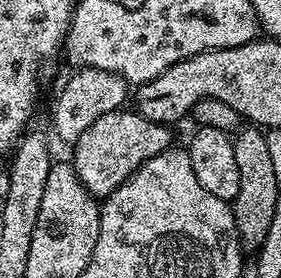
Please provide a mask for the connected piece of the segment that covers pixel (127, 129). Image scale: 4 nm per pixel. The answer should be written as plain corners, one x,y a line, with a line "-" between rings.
118,110
103,114
94,125
89,126
72,145
71,163
79,182
95,198
104,198
123,186
151,158
170,151
173,140
170,125
151,122
135,110

